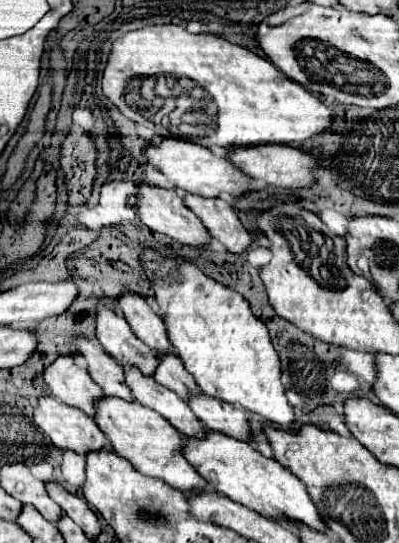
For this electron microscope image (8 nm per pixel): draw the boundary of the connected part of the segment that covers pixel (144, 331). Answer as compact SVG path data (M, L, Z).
M122 292L116 298L116 306L118 310L124 314L124 318L128 320L132 332L146 344L150 346L154 352L164 352L164 350L172 350L170 342L166 338L166 330L164 330L164 322L162 318L154 312L150 300L146 300L140 294L134 292Z

